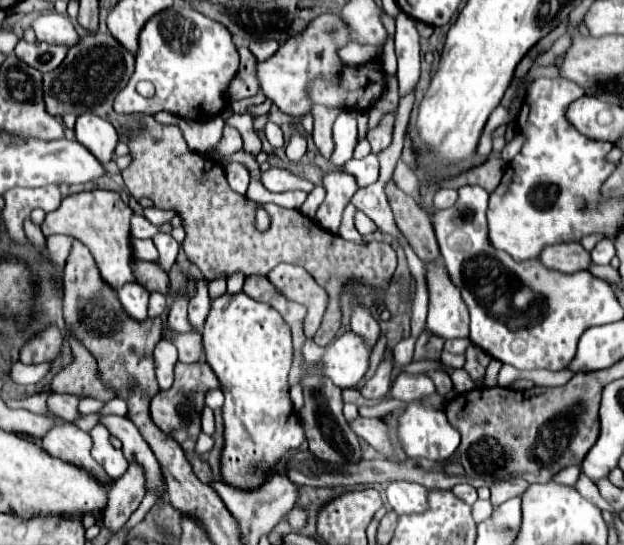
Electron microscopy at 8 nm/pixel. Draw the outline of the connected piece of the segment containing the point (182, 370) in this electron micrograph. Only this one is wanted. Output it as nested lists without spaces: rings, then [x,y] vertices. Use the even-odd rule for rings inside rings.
[[[177,362],[175,364],[175,382],[169,390],[161,390],[155,394],[153,398],[153,406],[149,408],[151,412],[151,420],[165,432],[169,434],[171,438],[175,438],[183,450],[187,452],[189,460],[191,460],[191,466],[193,466],[193,472],[199,476],[199,478],[213,478],[211,474],[211,468],[201,462],[199,458],[193,456],[193,446],[195,446],[195,440],[201,432],[201,422],[199,422],[199,414],[201,414],[201,408],[203,408],[203,398],[205,398],[205,392],[209,388],[217,388],[219,382],[213,374],[213,370],[207,366],[207,362],[195,362],[195,364],[181,364]]]

